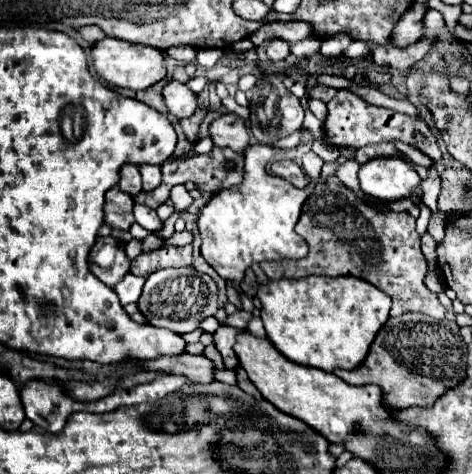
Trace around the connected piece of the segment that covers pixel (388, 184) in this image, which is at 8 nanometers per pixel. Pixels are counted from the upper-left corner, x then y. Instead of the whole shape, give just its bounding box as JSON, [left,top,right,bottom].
[357,156,421,202]

